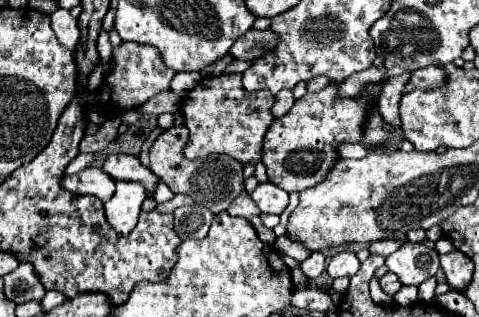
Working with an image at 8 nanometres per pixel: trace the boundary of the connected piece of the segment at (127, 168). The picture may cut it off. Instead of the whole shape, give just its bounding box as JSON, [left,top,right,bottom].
[105,155,159,197]

